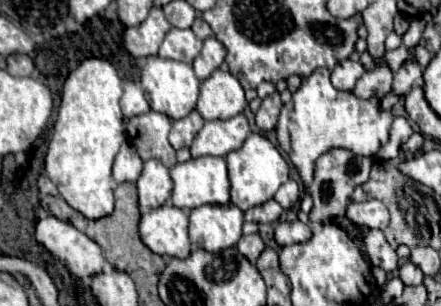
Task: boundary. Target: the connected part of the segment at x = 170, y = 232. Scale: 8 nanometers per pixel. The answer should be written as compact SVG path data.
M172 204L158 206L140 218L142 242L160 256L186 258L190 254L188 212Z

